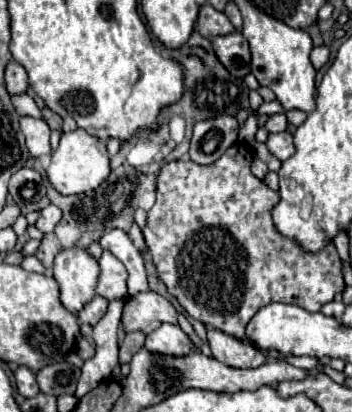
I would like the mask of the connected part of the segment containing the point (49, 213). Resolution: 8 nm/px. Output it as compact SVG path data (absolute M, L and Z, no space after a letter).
M49 204L43 210L39 210L39 218L35 222L35 228L39 228L43 234L53 232L53 228L57 226L57 222L61 220L61 210L57 210L57 206Z

